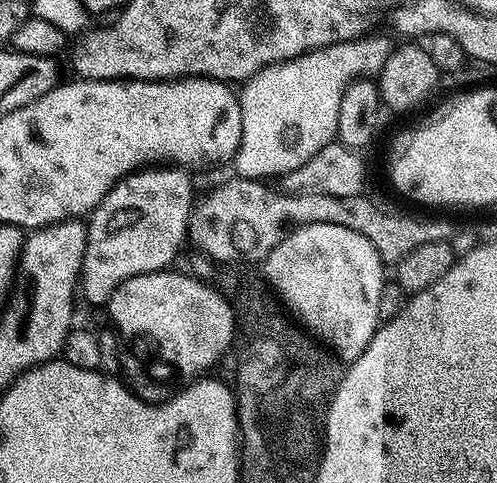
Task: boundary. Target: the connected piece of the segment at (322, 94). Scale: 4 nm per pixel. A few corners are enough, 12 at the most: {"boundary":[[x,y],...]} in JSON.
{"boundary":[[364,35],[256,73],[234,172],[282,178],[335,137],[350,81],[393,41]]}

